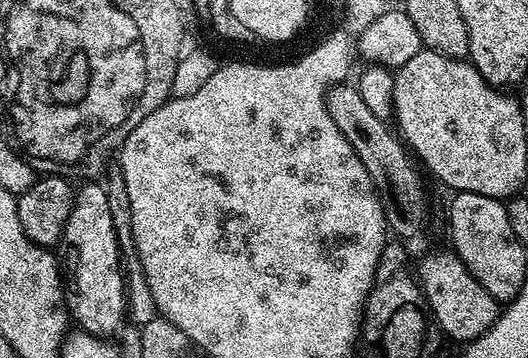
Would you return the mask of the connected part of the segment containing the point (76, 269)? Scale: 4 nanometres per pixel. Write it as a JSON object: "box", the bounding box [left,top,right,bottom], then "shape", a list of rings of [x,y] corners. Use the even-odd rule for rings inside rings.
{"box":[58,182,126,338],"shape":[[[98,182],[98,184],[84,184],[81,188],[77,187],[75,189],[76,201],[74,206],[70,210],[70,218],[66,218],[66,226],[64,227],[64,237],[61,238],[58,245],[58,260],[62,265],[62,280],[66,285],[66,307],[70,313],[71,319],[76,320],[83,331],[89,332],[92,336],[98,336],[101,338],[111,337],[113,334],[111,332],[116,332],[119,330],[123,324],[126,324],[126,289],[125,289],[125,272],[121,263],[121,250],[119,248],[118,238],[116,237],[114,230],[114,221],[110,214],[110,207],[107,201],[107,192],[104,189],[104,184]]]}

